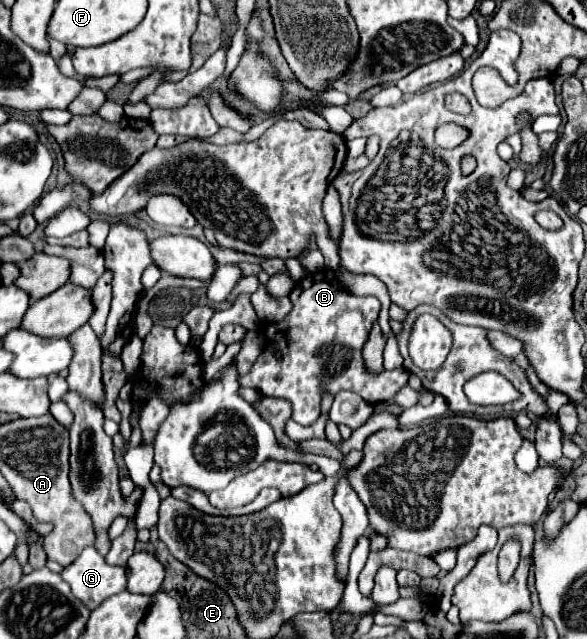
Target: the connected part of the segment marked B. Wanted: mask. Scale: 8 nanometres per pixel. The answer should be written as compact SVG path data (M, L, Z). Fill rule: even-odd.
M319 270L297 282L291 300L293 310L283 322L269 323L261 328L267 345L251 370L239 376L240 386L259 390L263 396L289 398L295 422L313 424L321 416L321 392L337 394L339 390L351 390L369 404L377 404L391 400L407 385L410 372L403 367L384 370L381 374L373 374L365 368L361 350L377 320L371 318L369 310L381 308L375 296L355 296L345 290L333 270ZM275 351L283 354L283 360L275 358Z

